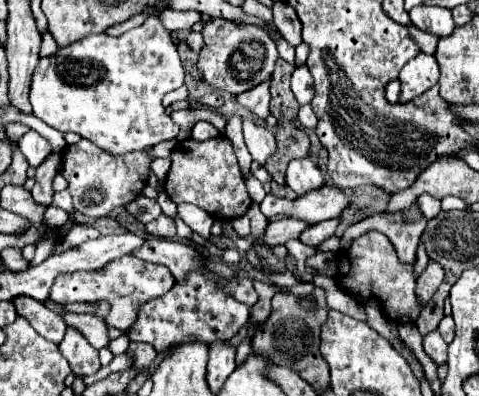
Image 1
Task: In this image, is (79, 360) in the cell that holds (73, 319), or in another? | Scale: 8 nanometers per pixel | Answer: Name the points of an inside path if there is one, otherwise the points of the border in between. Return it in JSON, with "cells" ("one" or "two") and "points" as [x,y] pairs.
{"cells":"two","points":[[68,326],[77,328],[87,338],[87,341],[95,349],[98,350]]}

